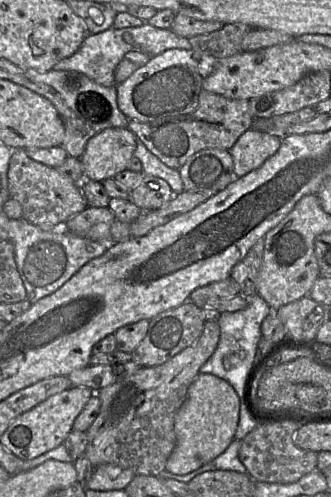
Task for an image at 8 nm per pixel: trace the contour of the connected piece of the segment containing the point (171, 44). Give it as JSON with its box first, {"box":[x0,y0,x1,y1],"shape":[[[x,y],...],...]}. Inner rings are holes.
{"box":[53,22,192,87],"shape":[[[148,22],[138,27],[111,27],[97,34],[87,34],[77,52],[59,61],[53,70],[80,72],[100,85],[116,87],[114,73],[126,53],[140,51],[149,56],[157,56],[170,49],[191,50],[192,46],[187,38],[178,36],[172,29],[157,28]]]}

